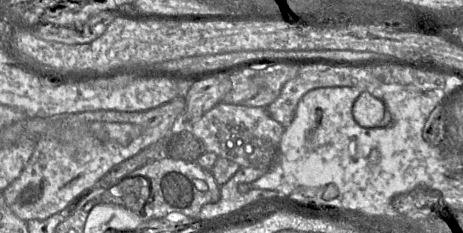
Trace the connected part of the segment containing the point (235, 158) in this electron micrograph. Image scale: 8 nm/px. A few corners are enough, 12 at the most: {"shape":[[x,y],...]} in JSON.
{"shape":[[223,102],[190,124],[241,167],[277,162],[285,127],[266,108]]}

